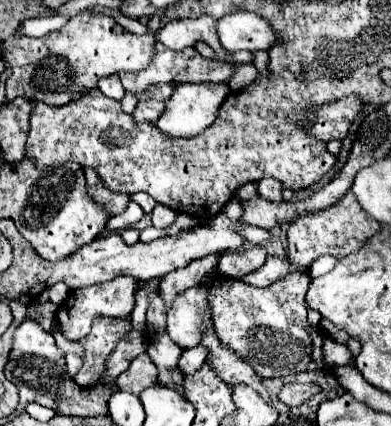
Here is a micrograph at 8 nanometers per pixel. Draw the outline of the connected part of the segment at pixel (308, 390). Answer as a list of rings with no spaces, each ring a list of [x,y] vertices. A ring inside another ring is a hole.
[[[294,384],[294,386],[282,386],[278,400],[286,406],[300,406],[308,402],[314,394],[320,392],[320,386],[316,384]]]

